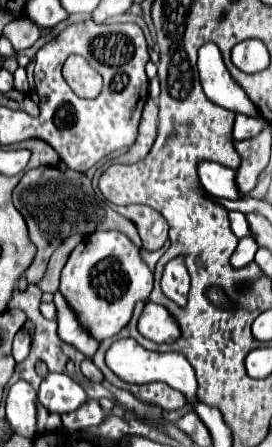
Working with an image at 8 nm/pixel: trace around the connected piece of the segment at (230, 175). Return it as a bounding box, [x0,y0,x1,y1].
[198,161,240,199]

